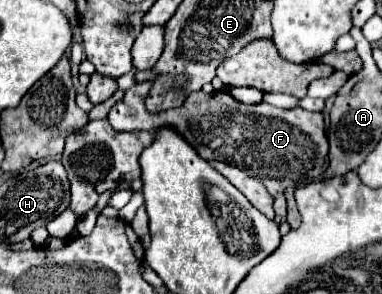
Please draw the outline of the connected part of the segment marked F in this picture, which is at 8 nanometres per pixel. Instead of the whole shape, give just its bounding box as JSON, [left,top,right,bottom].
[108,83,328,217]

